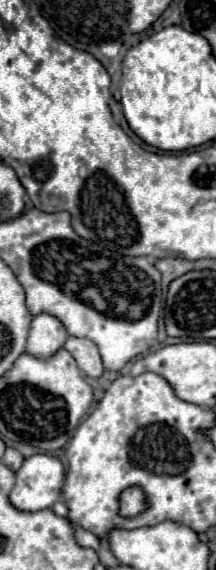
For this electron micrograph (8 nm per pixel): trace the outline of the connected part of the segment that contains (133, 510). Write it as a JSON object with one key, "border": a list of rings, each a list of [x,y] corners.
{"border":[[[127,487],[121,495],[119,495],[119,515],[121,517],[137,517],[143,511],[147,511],[147,497],[143,493],[141,487]]]}

